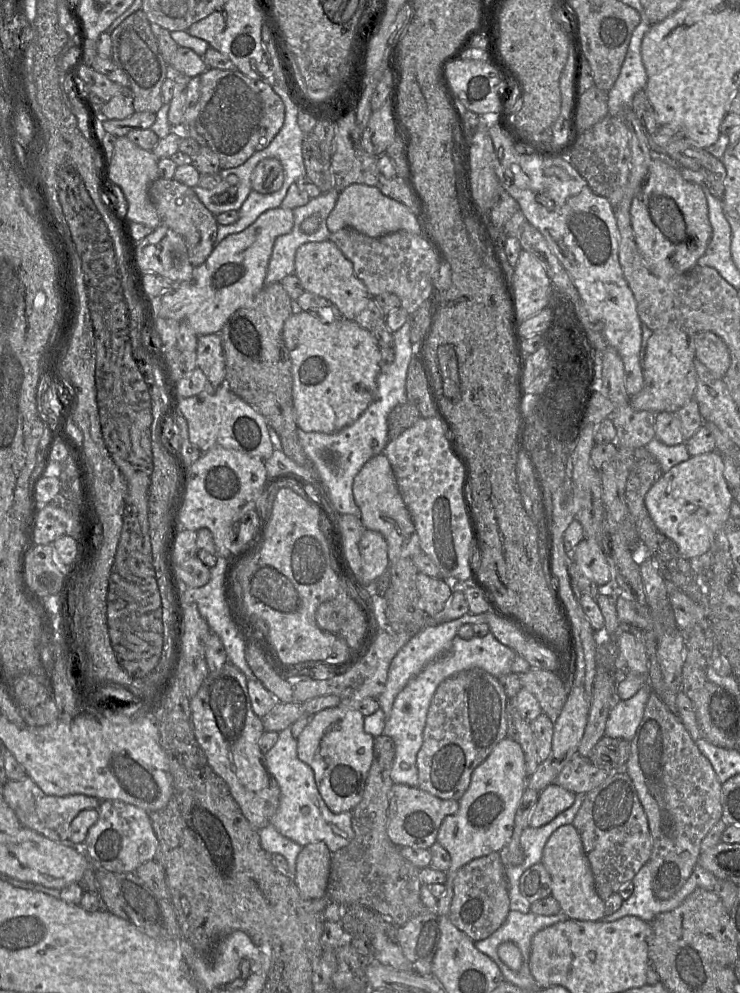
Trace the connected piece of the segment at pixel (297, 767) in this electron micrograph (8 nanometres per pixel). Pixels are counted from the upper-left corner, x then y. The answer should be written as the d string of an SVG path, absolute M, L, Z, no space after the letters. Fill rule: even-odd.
M290 727L278 733L276 743L264 754L264 761L280 788L279 806L270 823L281 835L302 847L324 842L332 854L352 841L352 811L334 814L329 810L317 789L313 770L297 756L297 741ZM302 807L309 808L307 815L301 813Z

